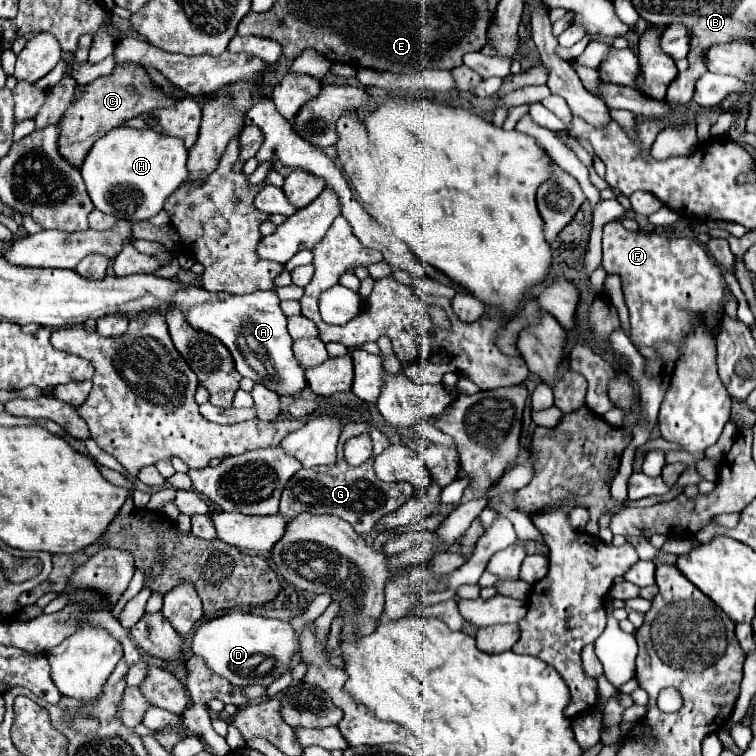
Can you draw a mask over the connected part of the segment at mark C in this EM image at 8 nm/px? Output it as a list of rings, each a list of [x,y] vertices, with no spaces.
[[[117,65],[111,75],[99,77],[99,79],[87,83],[83,87],[83,97],[79,97],[79,101],[75,101],[59,119],[59,123],[57,123],[57,127],[59,127],[59,153],[63,153],[63,157],[67,157],[67,161],[71,161],[71,165],[81,167],[81,163],[85,161],[93,143],[99,137],[103,137],[107,131],[123,125],[125,121],[129,121],[145,111],[167,107],[173,103],[175,101],[163,97],[161,91],[157,93],[157,89],[151,83],[151,77],[147,75],[147,71],[143,67]]]

